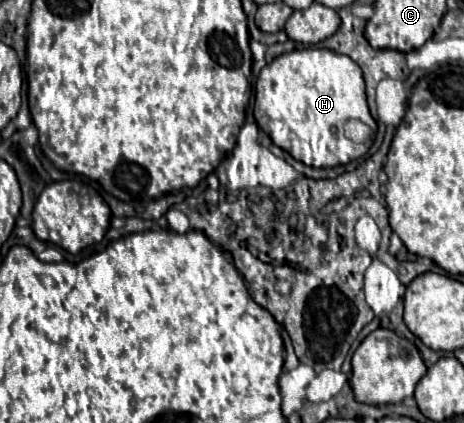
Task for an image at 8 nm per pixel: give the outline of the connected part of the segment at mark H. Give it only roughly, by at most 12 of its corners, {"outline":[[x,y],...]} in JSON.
{"outline":[[329,49],[265,65],[254,117],[315,169],[369,151],[347,119],[377,127],[361,67]]}

